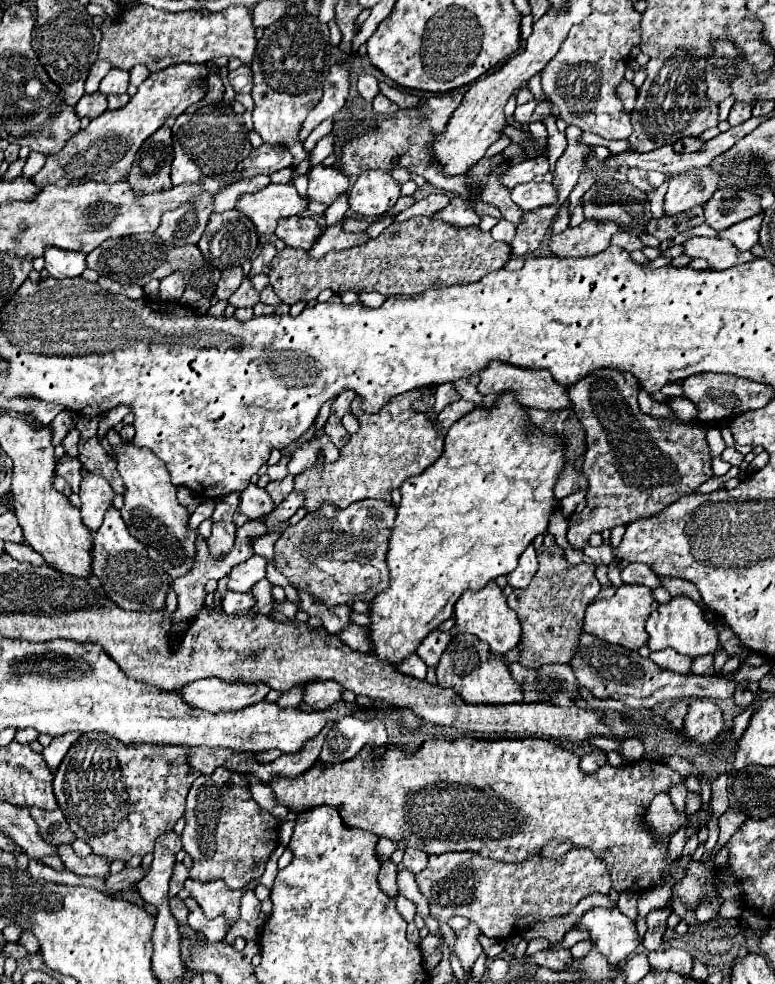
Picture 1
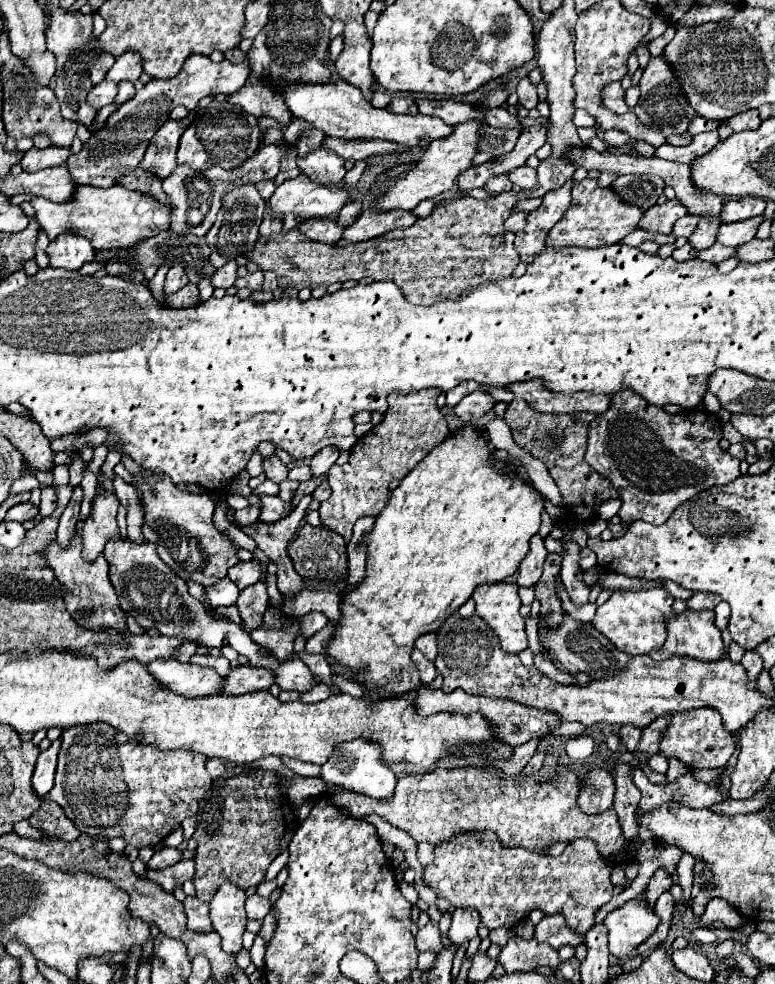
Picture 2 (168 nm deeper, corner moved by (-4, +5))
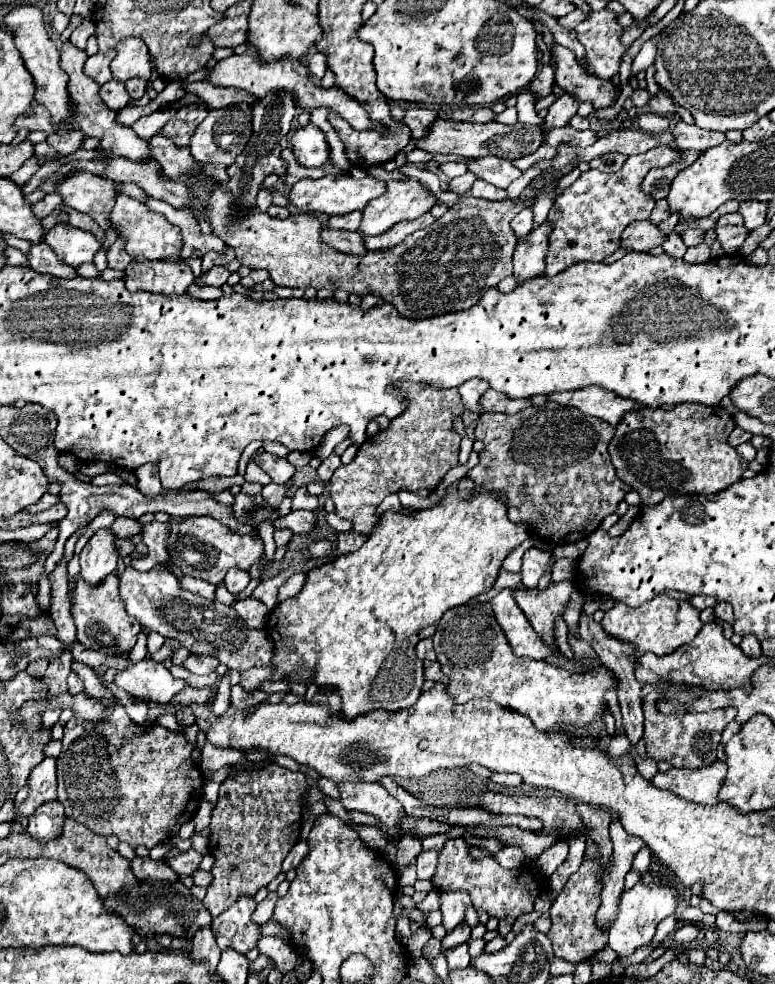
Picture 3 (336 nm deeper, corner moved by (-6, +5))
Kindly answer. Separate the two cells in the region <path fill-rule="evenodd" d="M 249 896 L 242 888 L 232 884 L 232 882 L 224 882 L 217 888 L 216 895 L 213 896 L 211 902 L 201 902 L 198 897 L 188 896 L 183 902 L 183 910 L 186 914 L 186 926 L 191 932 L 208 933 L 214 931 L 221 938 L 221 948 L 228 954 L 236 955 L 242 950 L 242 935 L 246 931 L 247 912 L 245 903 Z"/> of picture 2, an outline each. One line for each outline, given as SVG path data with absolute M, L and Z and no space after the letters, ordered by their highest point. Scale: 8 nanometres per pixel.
M224 882L209 902L209 915L213 931L221 938L221 948L236 955L242 950L242 935L246 931L245 903L249 896L242 888Z
M188 896L183 902L186 926L191 932L208 933L213 931L209 915L209 903L201 902L198 897Z

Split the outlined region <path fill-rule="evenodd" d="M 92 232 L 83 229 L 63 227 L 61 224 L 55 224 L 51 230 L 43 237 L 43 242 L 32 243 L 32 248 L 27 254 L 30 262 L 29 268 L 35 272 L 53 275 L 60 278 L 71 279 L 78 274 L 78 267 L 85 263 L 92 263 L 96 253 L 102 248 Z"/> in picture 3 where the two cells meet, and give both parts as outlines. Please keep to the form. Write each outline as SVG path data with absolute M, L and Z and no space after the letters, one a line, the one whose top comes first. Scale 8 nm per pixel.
M55 224L43 237L43 242L51 248L64 265L78 269L85 263L92 263L96 253L102 248L92 232L83 229L63 227Z
M44 242L32 243L29 251L27 254L30 262L29 268L34 269L35 272L65 279L79 276L77 269L64 265Z

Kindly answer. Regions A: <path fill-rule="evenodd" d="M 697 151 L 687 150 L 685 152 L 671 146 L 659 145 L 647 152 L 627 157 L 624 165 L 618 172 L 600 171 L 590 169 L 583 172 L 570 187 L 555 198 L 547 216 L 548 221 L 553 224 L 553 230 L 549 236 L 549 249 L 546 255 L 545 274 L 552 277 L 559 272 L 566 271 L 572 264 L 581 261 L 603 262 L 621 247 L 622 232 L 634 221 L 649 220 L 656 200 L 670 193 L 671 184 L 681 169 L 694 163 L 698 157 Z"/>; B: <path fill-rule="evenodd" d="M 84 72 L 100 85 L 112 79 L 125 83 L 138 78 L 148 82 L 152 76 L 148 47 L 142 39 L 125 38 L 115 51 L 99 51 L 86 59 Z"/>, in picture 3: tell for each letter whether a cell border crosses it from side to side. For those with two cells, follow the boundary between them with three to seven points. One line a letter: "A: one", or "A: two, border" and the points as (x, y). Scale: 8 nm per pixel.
A: two, border (684, 152), (681, 162), (653, 167), (639, 183), (639, 187), (655, 200)
B: two, border (115, 50), (115, 56), (109, 63), (113, 78)

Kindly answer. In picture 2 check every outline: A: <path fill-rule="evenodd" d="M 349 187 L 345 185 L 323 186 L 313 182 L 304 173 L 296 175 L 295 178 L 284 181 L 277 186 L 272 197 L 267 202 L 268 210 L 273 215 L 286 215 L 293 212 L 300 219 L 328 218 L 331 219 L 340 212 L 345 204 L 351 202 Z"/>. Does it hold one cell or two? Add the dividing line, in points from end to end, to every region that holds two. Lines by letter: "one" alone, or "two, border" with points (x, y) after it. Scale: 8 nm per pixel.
A: one

